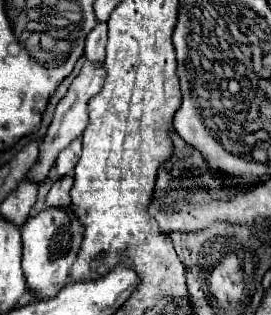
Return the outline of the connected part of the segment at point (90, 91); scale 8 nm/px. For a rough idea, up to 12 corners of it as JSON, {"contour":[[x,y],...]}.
{"contour":[[86,61],[58,103],[28,179],[46,179],[60,149],[80,137],[104,65]]}

